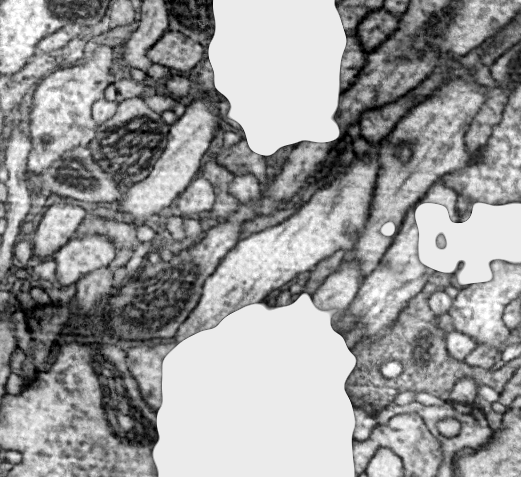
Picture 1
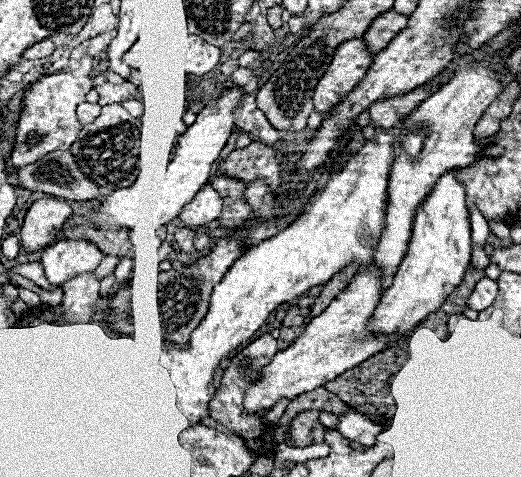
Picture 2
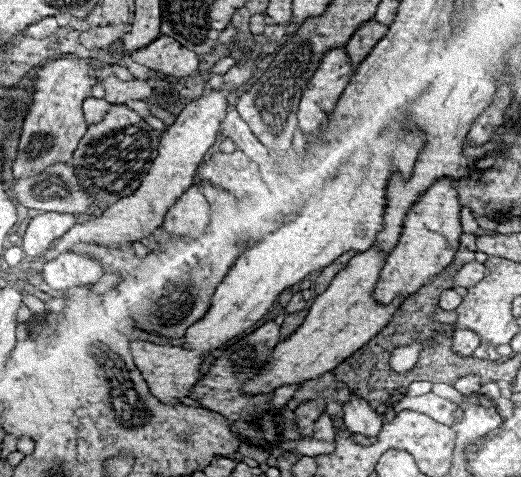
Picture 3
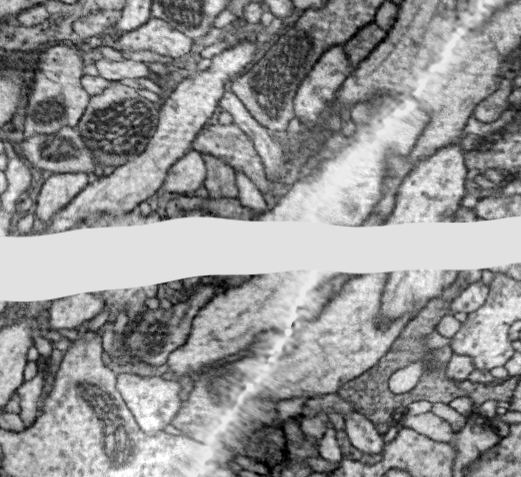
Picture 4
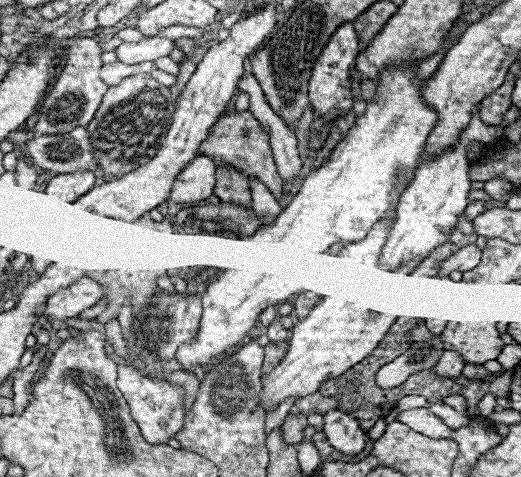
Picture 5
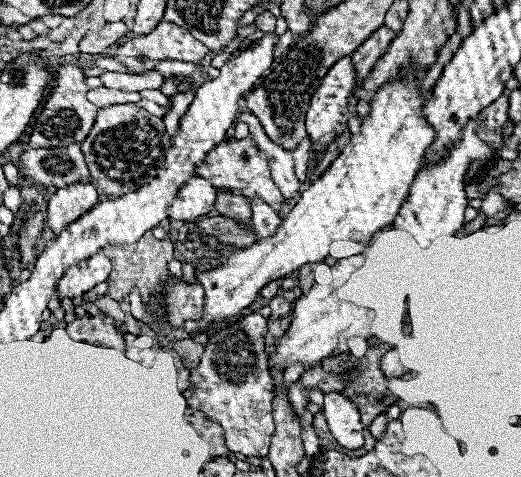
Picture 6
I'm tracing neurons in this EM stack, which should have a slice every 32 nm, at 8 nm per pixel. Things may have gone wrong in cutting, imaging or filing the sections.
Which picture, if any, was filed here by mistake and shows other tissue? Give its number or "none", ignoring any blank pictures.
none

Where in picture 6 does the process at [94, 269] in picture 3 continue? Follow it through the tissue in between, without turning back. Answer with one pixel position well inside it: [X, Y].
[78, 282]

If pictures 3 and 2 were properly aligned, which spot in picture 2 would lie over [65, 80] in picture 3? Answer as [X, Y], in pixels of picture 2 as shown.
[61, 90]

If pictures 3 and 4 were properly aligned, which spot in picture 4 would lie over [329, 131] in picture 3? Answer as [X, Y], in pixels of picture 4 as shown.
[325, 115]

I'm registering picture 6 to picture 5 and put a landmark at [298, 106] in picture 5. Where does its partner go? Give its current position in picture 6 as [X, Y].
[295, 133]

